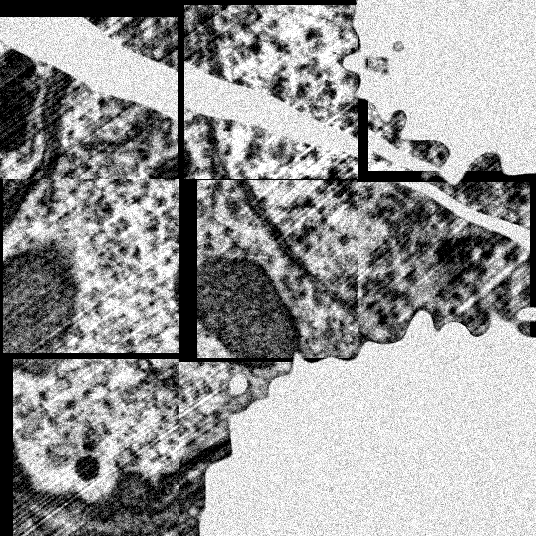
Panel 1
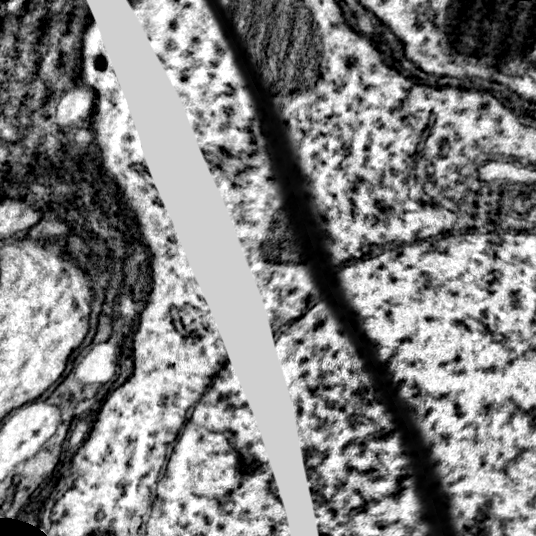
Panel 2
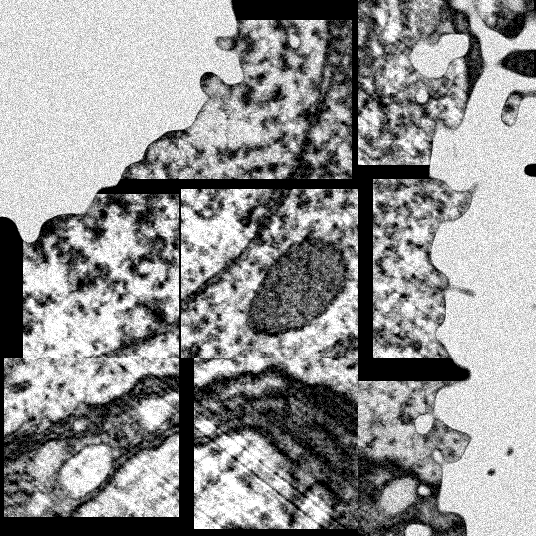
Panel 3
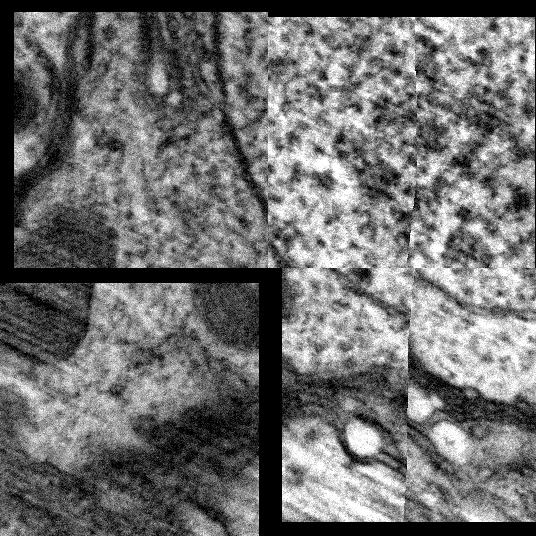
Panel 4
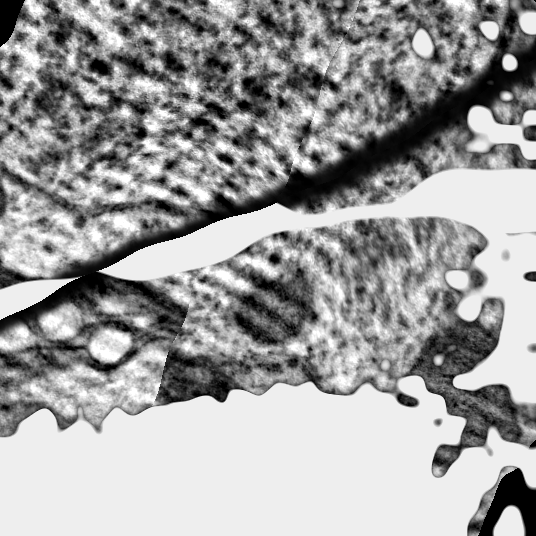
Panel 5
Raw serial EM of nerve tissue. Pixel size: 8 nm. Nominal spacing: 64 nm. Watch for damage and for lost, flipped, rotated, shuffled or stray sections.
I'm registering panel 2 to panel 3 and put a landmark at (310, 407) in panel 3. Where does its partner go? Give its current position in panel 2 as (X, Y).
(128, 223)

